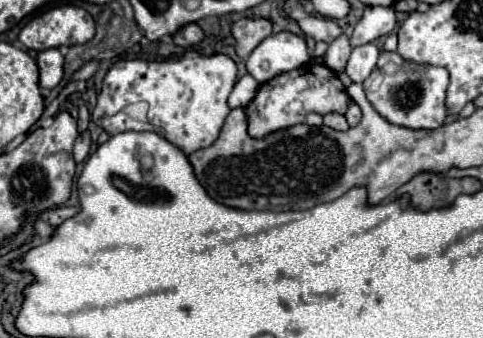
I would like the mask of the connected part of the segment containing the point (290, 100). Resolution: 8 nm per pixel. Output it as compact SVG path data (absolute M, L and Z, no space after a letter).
M305 64L291 72L279 74L269 82L263 82L255 94L255 98L243 108L247 114L247 130L251 138L265 138L265 134L273 134L273 130L287 130L289 126L297 126L305 122L309 112L317 112L321 116L337 112L345 114L351 104L351 98L341 84L339 76L323 66L323 64Z

